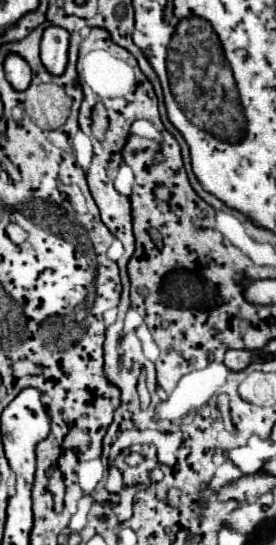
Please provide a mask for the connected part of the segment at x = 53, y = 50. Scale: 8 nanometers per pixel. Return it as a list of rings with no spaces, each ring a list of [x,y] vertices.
[[[47,27],[41,39],[41,61],[51,75],[63,75],[67,67],[69,33],[61,27]]]

